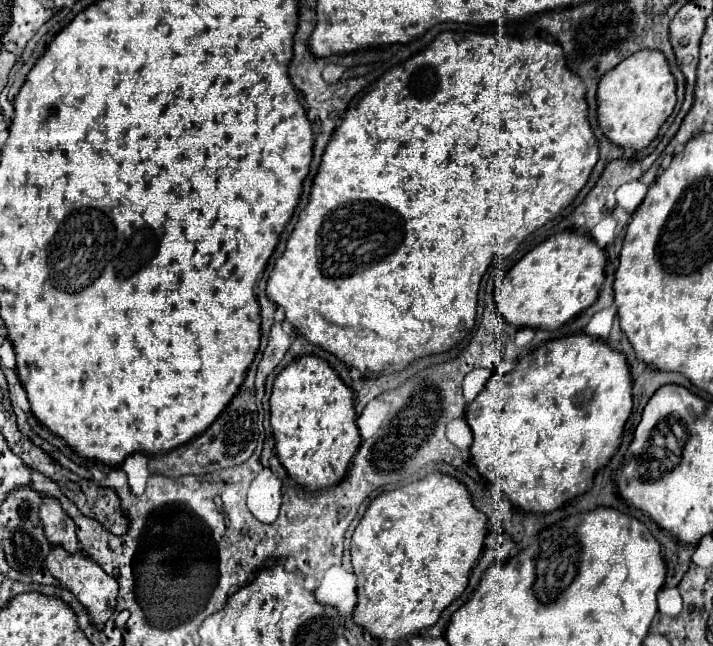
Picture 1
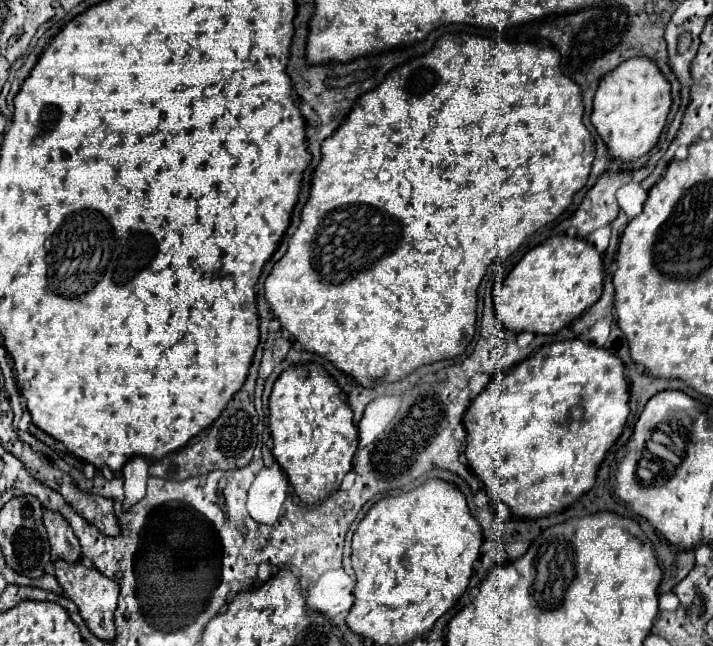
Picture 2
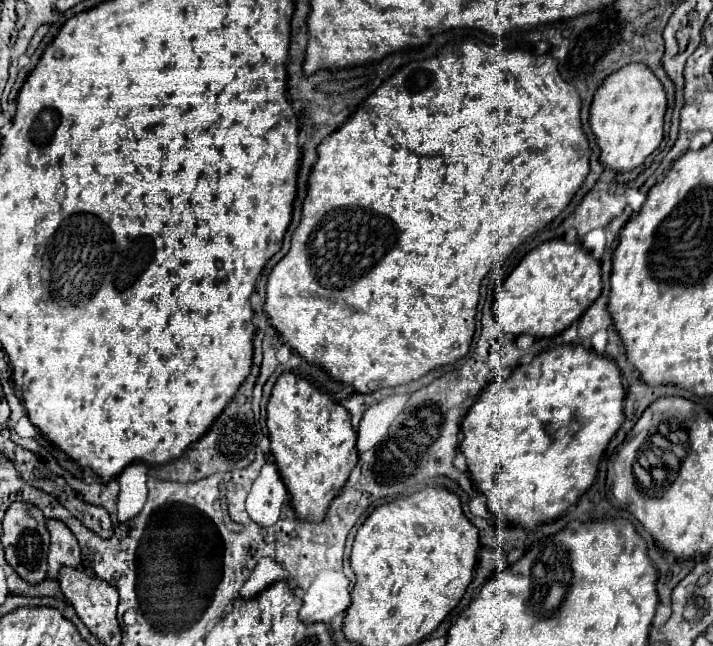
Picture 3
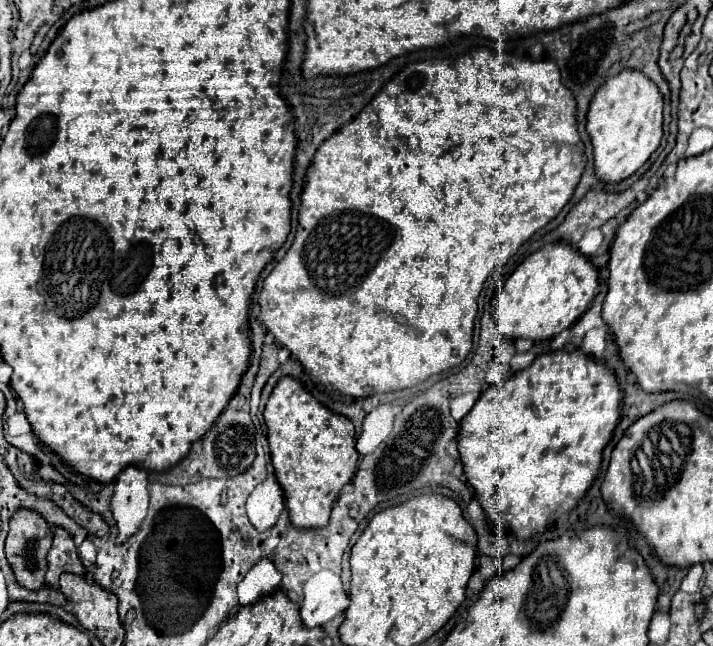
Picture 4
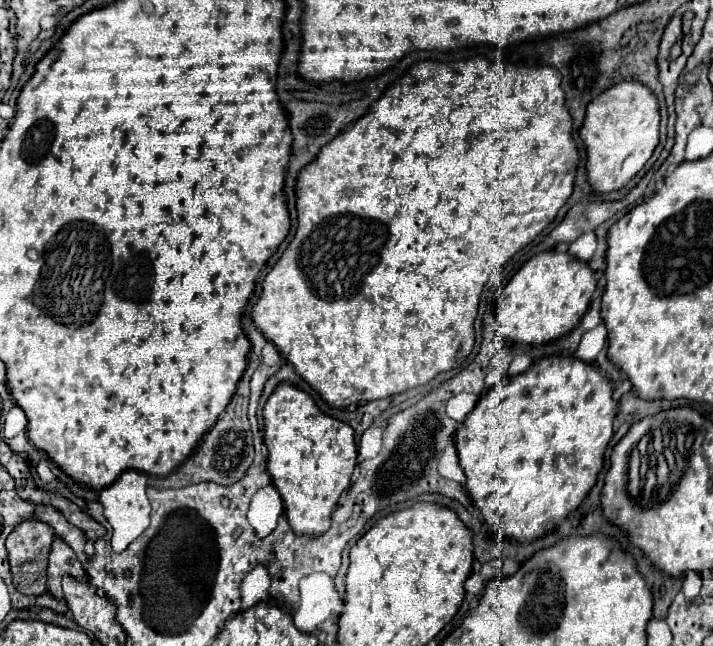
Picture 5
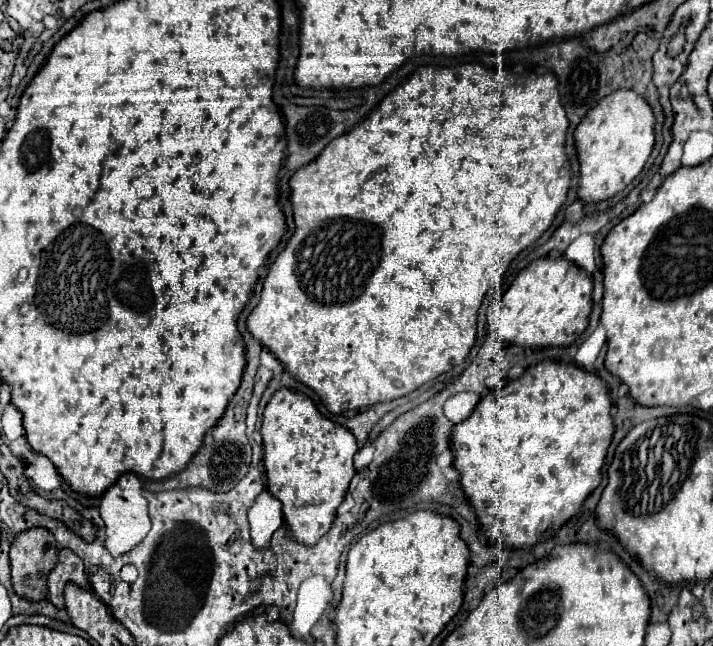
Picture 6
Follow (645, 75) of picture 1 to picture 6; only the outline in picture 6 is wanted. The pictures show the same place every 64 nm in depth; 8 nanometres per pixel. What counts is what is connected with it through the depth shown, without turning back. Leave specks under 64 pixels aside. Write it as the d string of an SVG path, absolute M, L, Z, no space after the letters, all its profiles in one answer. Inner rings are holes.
M616 90L600 100L576 128L576 150L580 160L580 198L600 202L624 190L644 168L656 144L656 118L642 94Z

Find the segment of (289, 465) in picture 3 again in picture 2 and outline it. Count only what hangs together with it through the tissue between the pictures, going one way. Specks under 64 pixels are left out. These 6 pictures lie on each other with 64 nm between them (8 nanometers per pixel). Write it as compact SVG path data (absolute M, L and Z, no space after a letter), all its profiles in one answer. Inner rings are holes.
M298 364L284 370L274 382L270 394L270 430L274 448L272 454L280 468L286 472L294 492L308 504L324 500L332 490L338 490L342 478L352 468L354 452L358 450L358 428L352 420L350 406L342 400L342 390L336 380L320 364Z

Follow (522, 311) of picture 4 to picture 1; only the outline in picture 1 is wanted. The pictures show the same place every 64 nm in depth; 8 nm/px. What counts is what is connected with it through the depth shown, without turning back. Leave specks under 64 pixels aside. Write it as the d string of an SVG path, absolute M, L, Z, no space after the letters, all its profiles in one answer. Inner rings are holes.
M578 230L558 232L512 266L496 292L498 312L506 324L518 328L556 330L594 304L604 284L604 266L604 250L590 234L580 234Z

